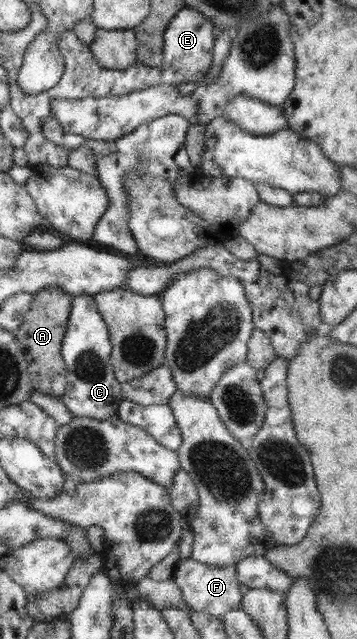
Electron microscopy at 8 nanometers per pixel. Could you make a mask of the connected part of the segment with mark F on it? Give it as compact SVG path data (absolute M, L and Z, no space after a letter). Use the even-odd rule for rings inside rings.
M192 556L177 561L172 577L182 589L182 594L189 610L196 610L216 616L222 620L226 612L238 609L243 599L242 586L237 577L237 565L215 567L198 562Z

